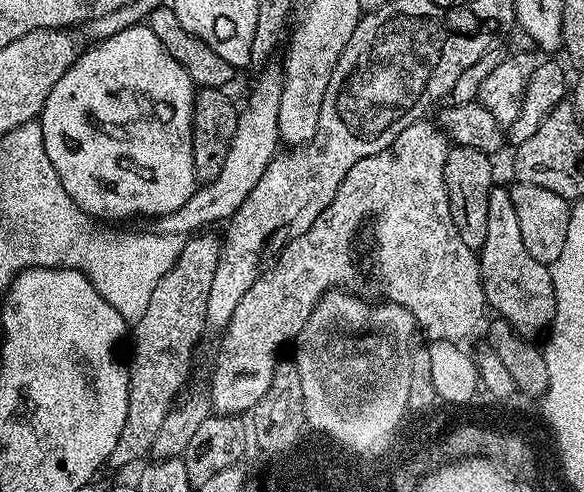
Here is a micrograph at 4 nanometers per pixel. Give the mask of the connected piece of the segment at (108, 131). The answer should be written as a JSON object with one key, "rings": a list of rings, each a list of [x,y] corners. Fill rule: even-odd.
{"rings":[[[145,25],[137,27],[129,27],[120,33],[116,33],[112,37],[95,42],[94,47],[90,47],[81,52],[78,60],[64,73],[64,77],[60,77],[60,81],[56,81],[56,85],[52,89],[52,93],[48,93],[48,101],[44,105],[40,122],[42,124],[42,136],[44,137],[44,149],[48,153],[48,161],[52,161],[52,169],[56,169],[56,177],[60,177],[60,185],[64,185],[64,189],[68,192],[68,197],[72,197],[72,201],[76,201],[76,205],[81,211],[95,220],[102,219],[130,219],[133,215],[150,215],[149,217],[157,217],[167,215],[176,209],[180,209],[184,205],[184,201],[188,201],[188,197],[192,197],[192,193],[196,189],[196,180],[194,178],[194,162],[192,161],[192,125],[194,124],[194,96],[196,94],[196,85],[188,77],[188,73],[184,73],[184,69],[180,65],[180,61],[176,61],[172,57],[172,53],[168,53],[168,49],[164,49],[164,45],[160,45],[160,40],[156,37],[156,33],[152,33],[152,29]]]}

